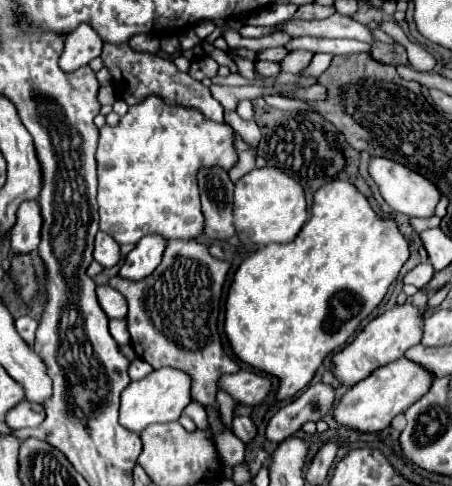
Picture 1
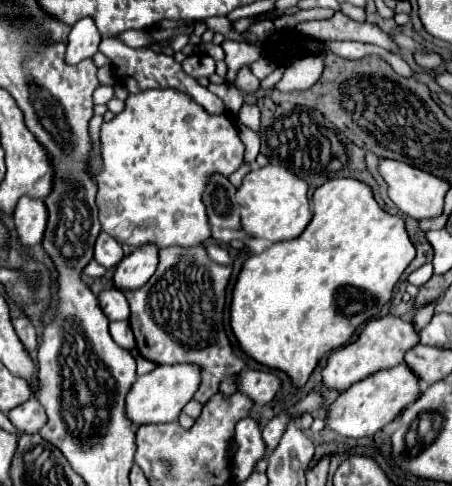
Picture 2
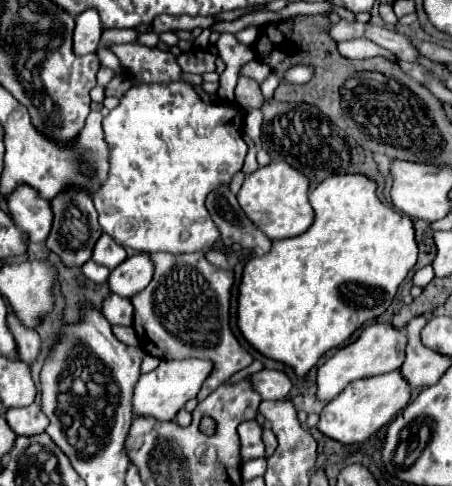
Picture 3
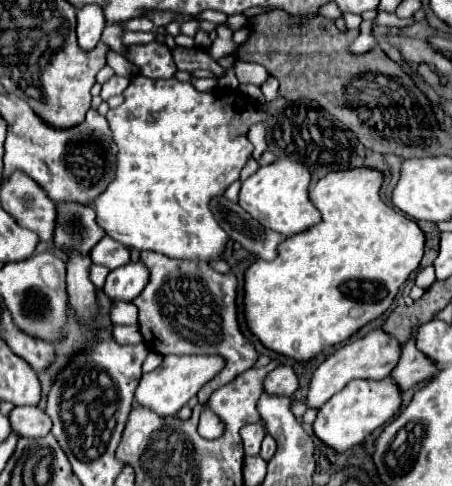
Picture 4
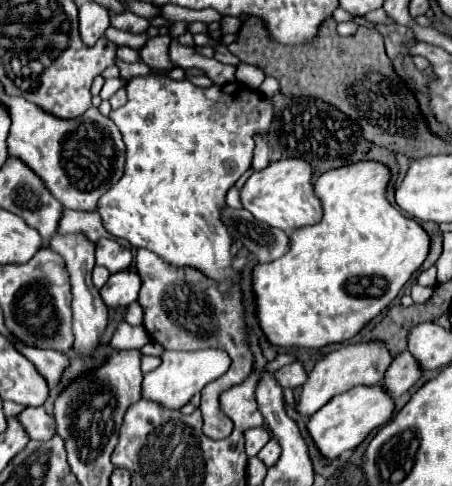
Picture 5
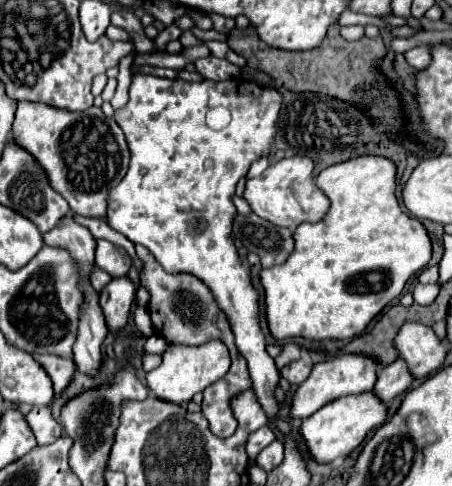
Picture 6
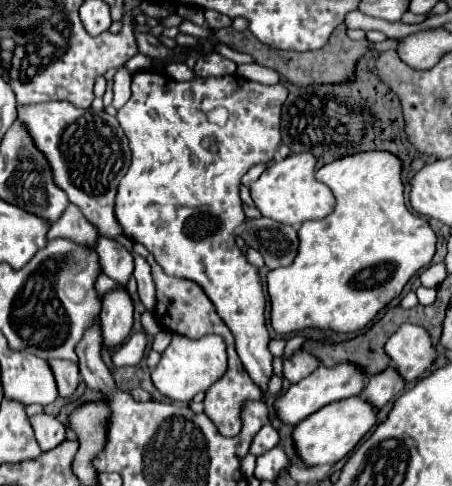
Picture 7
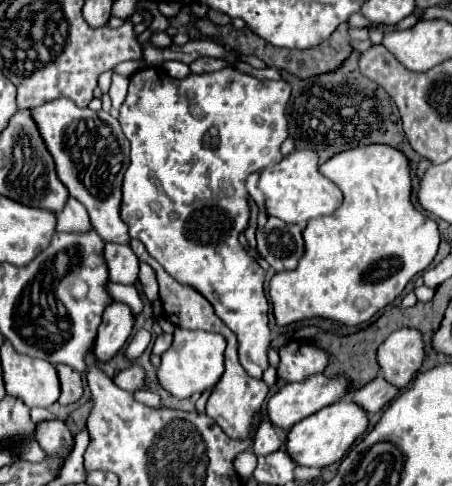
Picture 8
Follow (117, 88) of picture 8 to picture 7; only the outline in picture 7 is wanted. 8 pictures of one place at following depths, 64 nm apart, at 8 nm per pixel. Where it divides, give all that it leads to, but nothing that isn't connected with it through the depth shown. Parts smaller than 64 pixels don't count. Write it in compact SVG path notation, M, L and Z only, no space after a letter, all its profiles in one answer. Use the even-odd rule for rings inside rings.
M120 66L118 72L116 72L116 76L114 76L114 102L112 102L112 106L116 110L122 108L128 102L130 80L132 80L132 74L126 70L126 66Z

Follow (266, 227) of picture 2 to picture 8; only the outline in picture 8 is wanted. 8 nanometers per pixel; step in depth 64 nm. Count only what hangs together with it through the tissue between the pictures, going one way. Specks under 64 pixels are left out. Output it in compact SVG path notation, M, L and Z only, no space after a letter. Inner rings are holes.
M294 150L278 164L264 168L258 186L264 194L266 214L276 216L288 224L304 224L312 218L332 214L342 204L342 192L318 172L318 154L312 150Z

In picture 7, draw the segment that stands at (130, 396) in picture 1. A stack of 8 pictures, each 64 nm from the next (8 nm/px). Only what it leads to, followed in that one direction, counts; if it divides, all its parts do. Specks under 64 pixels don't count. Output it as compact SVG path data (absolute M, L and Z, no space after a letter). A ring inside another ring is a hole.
M172 334L172 342L162 354L160 364L152 370L150 380L156 390L174 400L174 402L190 402L198 392L206 392L220 376L224 376L228 368L226 344L220 336L204 336L200 340L190 340L178 334Z

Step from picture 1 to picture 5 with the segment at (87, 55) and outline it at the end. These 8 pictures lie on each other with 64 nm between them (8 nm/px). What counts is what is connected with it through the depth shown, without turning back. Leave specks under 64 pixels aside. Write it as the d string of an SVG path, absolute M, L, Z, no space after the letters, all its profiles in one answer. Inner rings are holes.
M86 2L80 6L80 38L84 40L84 44L96 44L96 40L106 32L108 26L110 14L106 12L106 8L94 2Z

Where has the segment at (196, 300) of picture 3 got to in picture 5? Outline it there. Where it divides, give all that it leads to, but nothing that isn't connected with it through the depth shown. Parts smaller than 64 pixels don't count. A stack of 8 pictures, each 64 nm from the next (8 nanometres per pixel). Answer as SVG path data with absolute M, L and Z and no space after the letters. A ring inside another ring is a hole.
M144 248L136 254L136 268L142 278L142 288L138 304L144 310L144 328L152 342L160 344L164 350L200 350L200 348L220 348L228 352L232 364L228 372L202 388L200 411L203 419L203 433L208 438L226 438L232 432L232 420L222 414L218 396L234 384L240 384L254 366L254 352L248 346L246 328L242 322L242 304L236 284L228 292L220 292L214 280L208 280L196 268L172 268L164 264L160 256Z

